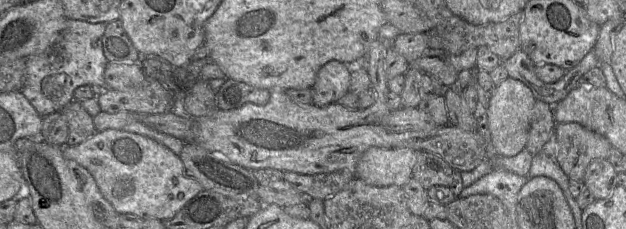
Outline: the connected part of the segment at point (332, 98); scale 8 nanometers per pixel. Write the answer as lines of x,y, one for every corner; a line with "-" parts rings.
337,60
324,64
312,86
312,103
318,107
325,107
338,102
348,92
350,79
351,65

